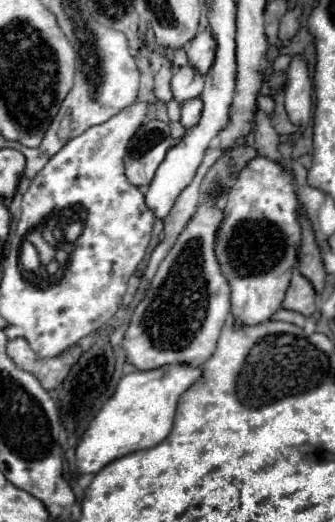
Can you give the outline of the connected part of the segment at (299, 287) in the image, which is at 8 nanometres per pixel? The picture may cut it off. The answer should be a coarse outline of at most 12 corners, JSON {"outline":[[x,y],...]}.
{"outline":[[295,271],[281,307],[311,317],[313,285]]}

